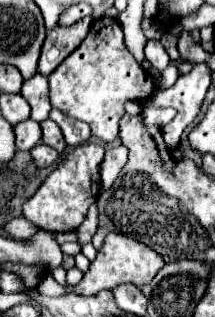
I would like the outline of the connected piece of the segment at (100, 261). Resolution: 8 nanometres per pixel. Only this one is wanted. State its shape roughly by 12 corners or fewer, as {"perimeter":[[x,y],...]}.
{"perimeter":[[108,234],[78,286],[47,273],[38,289],[56,297],[96,294],[120,282],[146,286],[164,258],[134,238]]}

